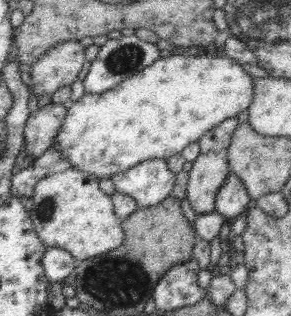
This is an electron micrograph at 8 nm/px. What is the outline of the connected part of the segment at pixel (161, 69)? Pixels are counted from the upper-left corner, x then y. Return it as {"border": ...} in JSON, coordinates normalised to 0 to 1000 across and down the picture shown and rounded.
{"border":[[[766,171],[550,184],[485,228],[416,256],[392,282],[340,304],[292,294],[282,313],[230,345],[230,367],[203,396],[182,459],[210,478],[216,503],[247,535],[292,541],[344,570],[381,563],[495,506],[574,506],[622,484],[649,453],[680,446],[722,405],[756,396],[777,377],[814,377],[818,361],[852,351],[873,313],[876,250],[818,193]]]}

